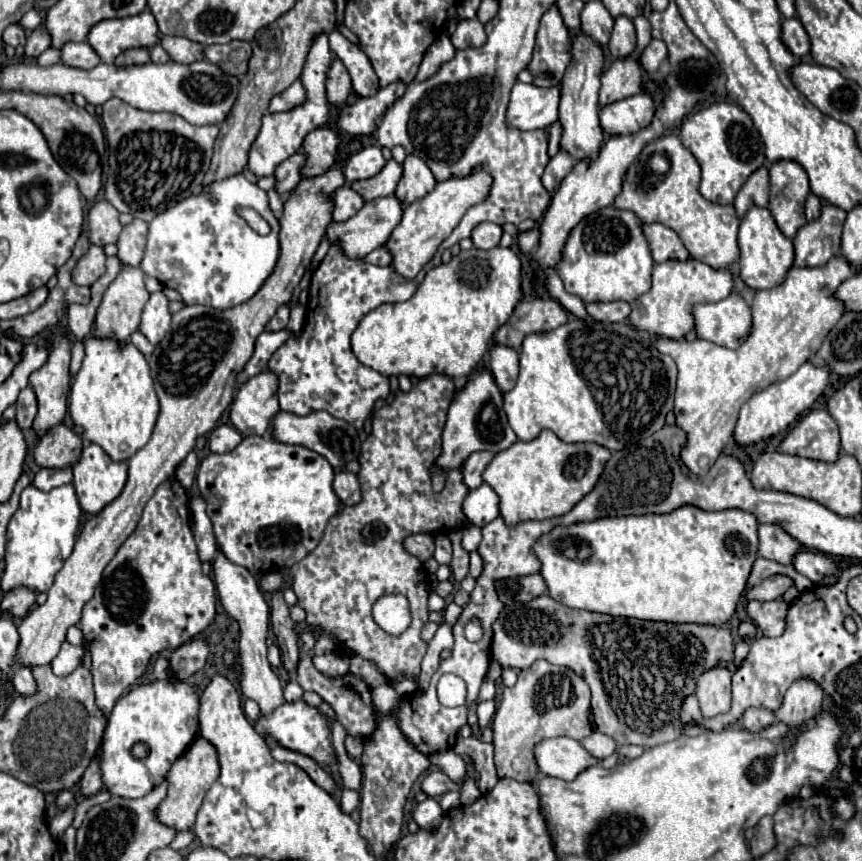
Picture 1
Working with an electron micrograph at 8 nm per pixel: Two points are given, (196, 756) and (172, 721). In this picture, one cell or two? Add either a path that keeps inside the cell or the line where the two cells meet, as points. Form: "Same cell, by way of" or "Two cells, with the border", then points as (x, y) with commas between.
Two cells, with the border (164, 782), (164, 778), (166, 777), (168, 770), (172, 767), (172, 764), (174, 764), (176, 760), (179, 760), (188, 751), (188, 748), (199, 737)

